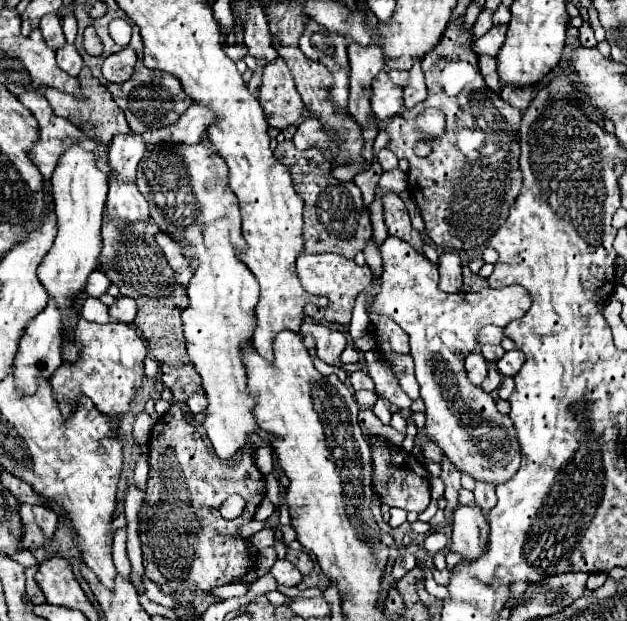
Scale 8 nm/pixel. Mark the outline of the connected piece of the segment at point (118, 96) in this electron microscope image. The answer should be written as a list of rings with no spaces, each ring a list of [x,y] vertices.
[[[132,24],[132,42],[130,42],[130,46],[138,50],[138,64],[134,68],[132,78],[124,84],[108,84],[106,86],[112,92],[114,102],[124,110],[130,128],[134,132],[148,132],[148,130],[164,128],[164,126],[170,126],[170,124],[178,122],[180,114],[184,114],[188,110],[188,106],[192,104],[190,96],[182,90],[180,80],[176,80],[176,76],[172,76],[168,72],[148,70],[142,64],[142,40],[140,40],[136,24]]]

